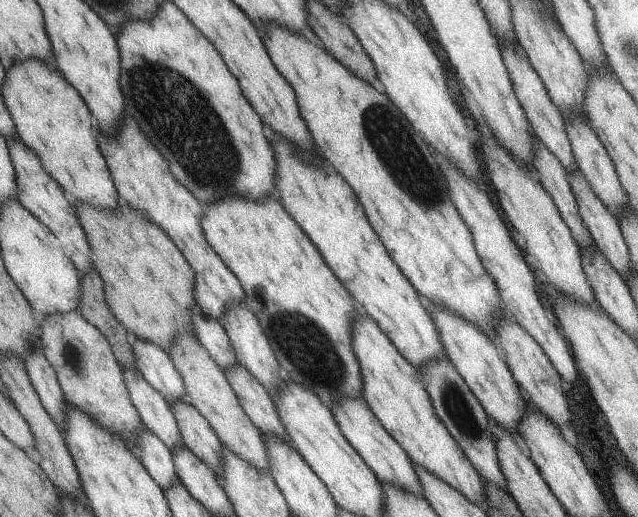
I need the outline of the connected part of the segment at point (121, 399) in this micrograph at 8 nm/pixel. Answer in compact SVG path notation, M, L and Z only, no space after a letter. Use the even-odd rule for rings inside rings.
M75 310L45 315L38 339L46 359L55 369L67 404L88 414L100 427L120 438L132 450L136 434L145 428L130 401L122 366L103 333Z

